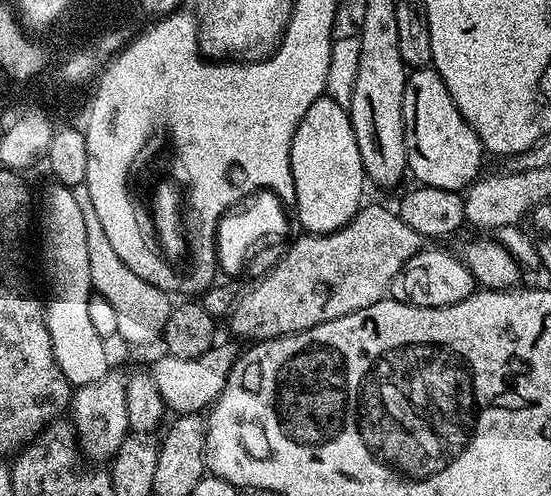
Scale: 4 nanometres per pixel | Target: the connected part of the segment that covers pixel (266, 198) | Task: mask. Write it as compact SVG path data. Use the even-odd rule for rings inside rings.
M261 191L261 192L255 192L252 196L247 196L245 200L239 200L237 204L234 205L233 208L229 209L227 212L222 215L222 220L218 224L218 234L216 236L216 246L218 247L218 266L219 269L223 273L227 272L227 277L230 278L238 278L234 276L254 276L253 278L261 277L263 274L270 271L271 268L274 267L275 264L278 263L279 260L282 258L283 252L286 251L288 247L288 239L286 240L286 235L290 232L290 224L288 221L286 221L286 212L287 209L284 207L281 200L279 200L278 195L274 192L268 192L268 191Z

